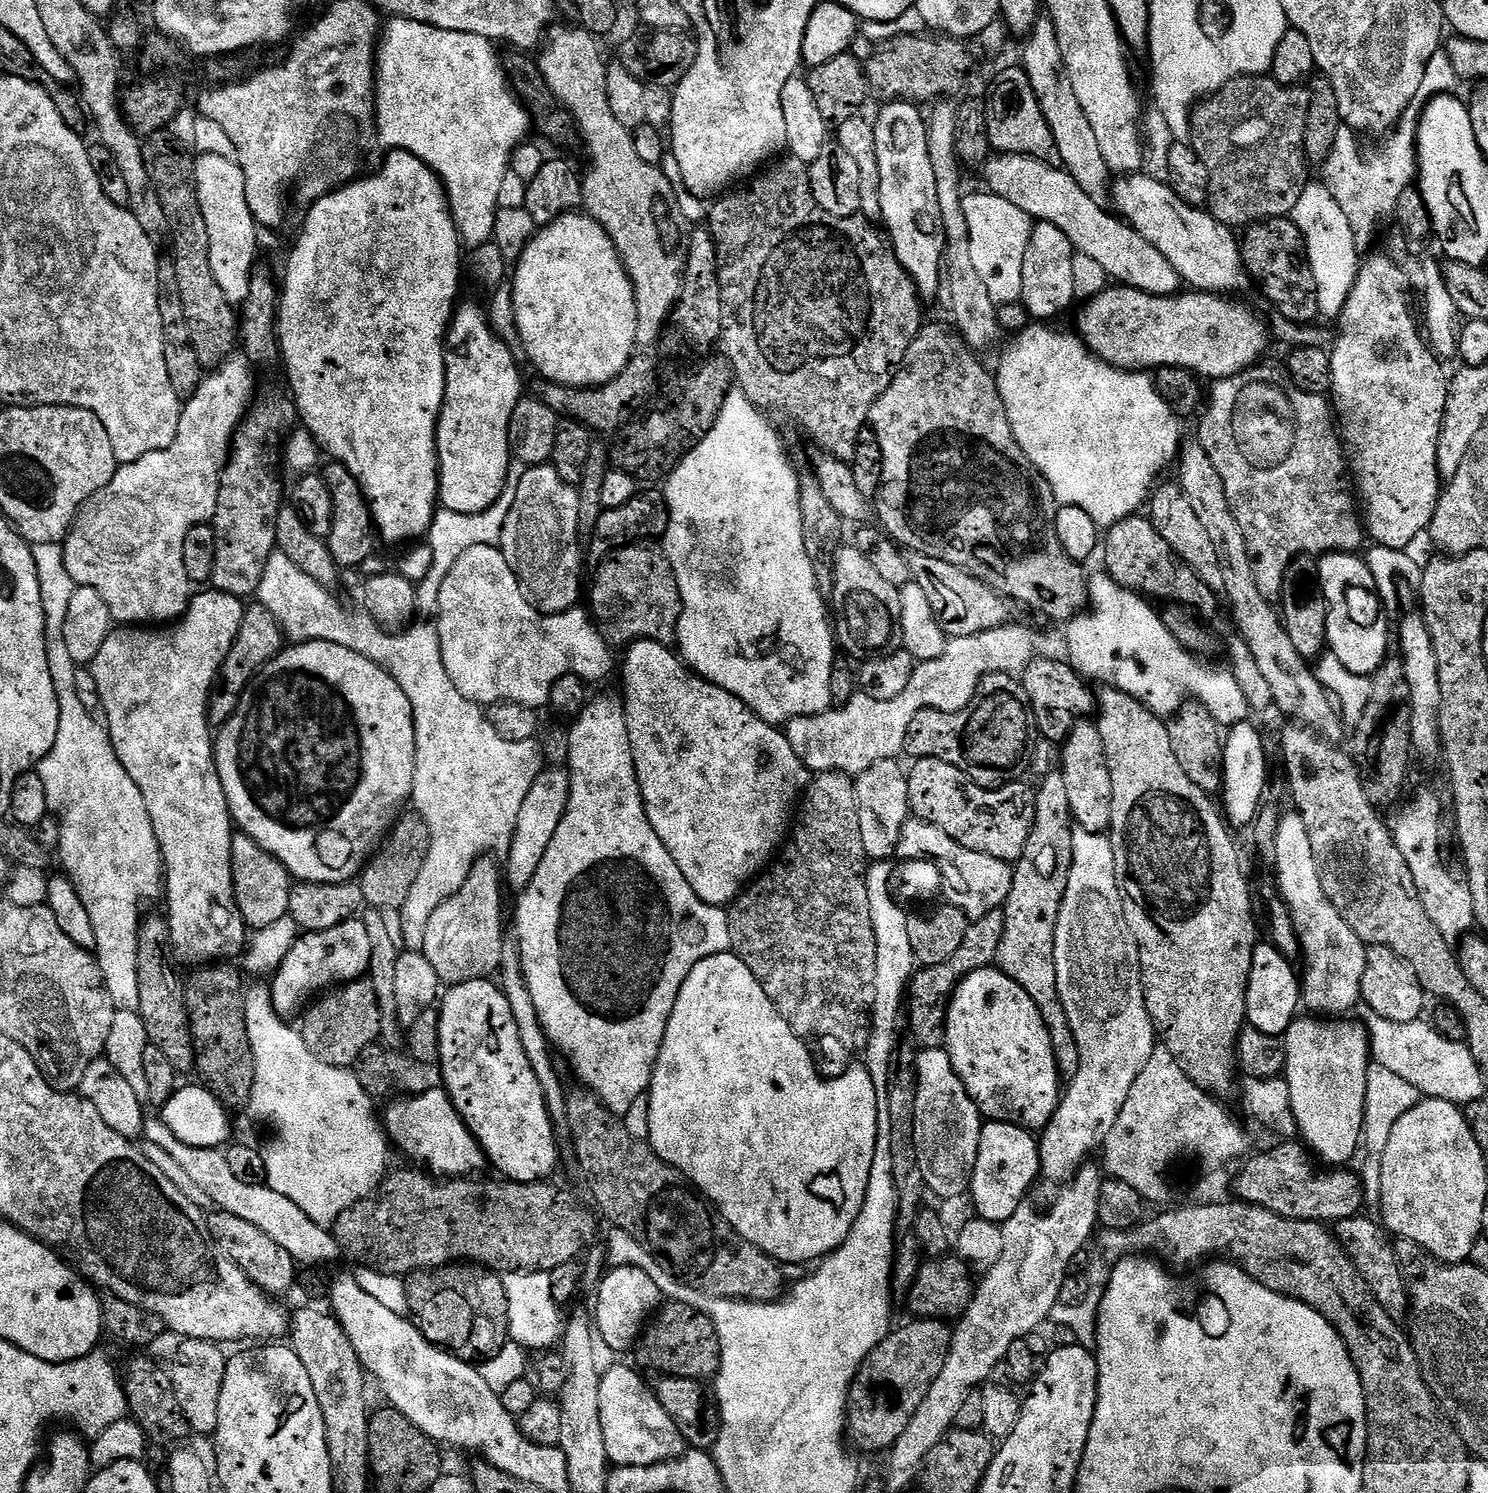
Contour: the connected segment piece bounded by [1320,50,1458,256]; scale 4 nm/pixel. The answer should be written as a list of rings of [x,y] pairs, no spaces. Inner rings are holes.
[[[1443,50],[1436,52],[1434,57],[1426,66],[1426,74],[1423,75],[1422,83],[1417,94],[1411,100],[1410,106],[1400,116],[1399,122],[1392,129],[1390,135],[1385,137],[1376,157],[1362,156],[1362,150],[1358,142],[1358,134],[1348,125],[1342,124],[1338,130],[1338,137],[1335,138],[1334,148],[1330,150],[1330,155],[1326,162],[1321,165],[1322,176],[1320,182],[1326,186],[1330,194],[1334,197],[1334,202],[1342,209],[1342,214],[1349,219],[1350,228],[1354,233],[1355,250],[1361,256],[1367,255],[1372,249],[1371,246],[1376,240],[1376,234],[1382,219],[1393,217],[1396,212],[1398,199],[1410,187],[1413,187],[1419,173],[1419,156],[1417,154],[1417,130],[1420,125],[1420,115],[1425,105],[1436,96],[1451,93],[1458,84],[1458,78],[1454,74],[1454,66],[1451,65],[1449,56]]]

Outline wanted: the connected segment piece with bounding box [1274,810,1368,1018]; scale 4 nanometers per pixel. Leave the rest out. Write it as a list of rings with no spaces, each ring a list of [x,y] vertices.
[[[1295,810],[1285,811],[1280,817],[1278,834],[1274,838],[1275,860],[1276,884],[1280,887],[1278,896],[1288,907],[1300,939],[1302,960],[1308,963],[1308,969],[1302,972],[1303,1003],[1316,1011],[1313,1013],[1328,1018],[1351,1013],[1348,1011],[1352,1007],[1355,1009],[1362,1000],[1360,991],[1368,948],[1358,934],[1346,926],[1342,914],[1334,910],[1334,902],[1326,898],[1322,878],[1318,878],[1318,862],[1314,862],[1314,849],[1310,846],[1310,830],[1306,830],[1306,822]]]

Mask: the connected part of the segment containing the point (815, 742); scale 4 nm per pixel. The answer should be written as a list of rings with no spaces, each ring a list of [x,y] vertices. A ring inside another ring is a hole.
[[[1019,622],[1004,624],[982,634],[957,636],[945,643],[941,656],[913,667],[910,682],[906,682],[906,690],[902,690],[898,698],[879,700],[855,694],[845,705],[831,707],[817,716],[799,716],[788,721],[786,735],[790,746],[794,746],[794,754],[798,754],[809,773],[845,772],[855,778],[870,770],[874,762],[896,760],[904,752],[906,730],[922,710],[962,710],[979,693],[982,678],[995,672],[1016,676],[1023,673],[1036,655],[1036,640],[1031,630],[1023,628]]]

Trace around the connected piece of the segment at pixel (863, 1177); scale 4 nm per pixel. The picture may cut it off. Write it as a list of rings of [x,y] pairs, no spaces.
[[[731,951],[719,952],[717,956],[711,956],[702,962],[698,962],[698,966],[694,966],[694,970],[690,970],[690,978],[686,978],[686,982],[682,982],[682,990],[678,990],[678,1002],[674,1002],[674,1014],[670,1014],[670,1022],[666,1026],[666,1034],[662,1038],[660,1053],[652,1071],[652,1086],[646,1093],[648,1105],[650,1106],[650,1134],[647,1141],[652,1145],[653,1150],[670,1166],[677,1168],[687,1180],[693,1180],[696,1186],[701,1188],[707,1194],[708,1199],[716,1205],[719,1215],[724,1216],[726,1222],[730,1222],[734,1226],[737,1234],[742,1238],[746,1238],[746,1242],[758,1246],[758,1250],[762,1250],[768,1256],[771,1256],[773,1260],[784,1266],[789,1266],[788,1264],[804,1264],[807,1260],[819,1262],[824,1257],[831,1256],[836,1249],[844,1245],[850,1230],[854,1226],[854,1222],[858,1218],[858,1214],[862,1210],[862,1206],[866,1202],[866,1188],[870,1186],[870,1166],[874,1166],[874,1150],[878,1142],[878,1094],[874,1086],[874,1078],[870,1078],[867,1068],[853,1066],[846,1070],[846,1074],[843,1074],[841,1077],[824,1079],[817,1068],[813,1053],[811,1051],[808,1053],[808,1048],[804,1044],[807,1043],[797,1036],[794,1029],[778,1014],[774,1002],[770,1002],[770,998],[766,994],[766,990],[762,990],[758,978],[754,978],[754,974],[750,974],[750,966],[746,966],[746,962],[742,962],[740,957]]]

